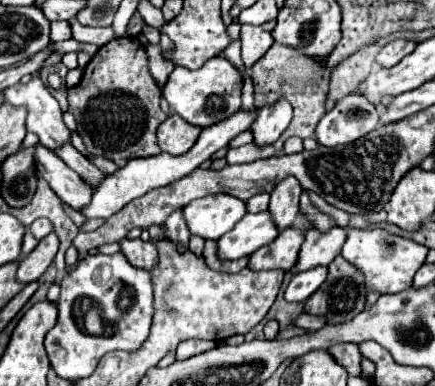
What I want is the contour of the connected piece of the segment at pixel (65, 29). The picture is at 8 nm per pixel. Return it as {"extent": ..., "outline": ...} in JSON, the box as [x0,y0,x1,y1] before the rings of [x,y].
{"extent":[49,22,71,42],"outline":[[[51,22],[51,34],[49,34],[51,42],[59,42],[59,40],[69,40],[71,38],[71,30],[67,22]]]}

